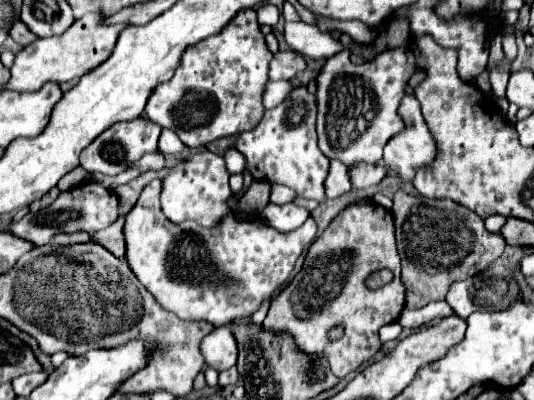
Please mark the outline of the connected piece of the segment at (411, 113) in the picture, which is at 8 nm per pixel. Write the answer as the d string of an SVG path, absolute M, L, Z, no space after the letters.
M406 95L400 105L400 115L406 121L404 133L392 137L384 149L384 163L402 179L412 183L416 171L436 159L436 143L414 95Z

